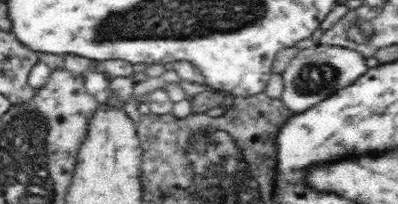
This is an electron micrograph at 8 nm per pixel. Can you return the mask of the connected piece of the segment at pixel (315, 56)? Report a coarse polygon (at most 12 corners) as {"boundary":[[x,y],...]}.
{"boundary":[[317,44],[282,72],[282,102],[303,112],[369,70],[365,54]]}

